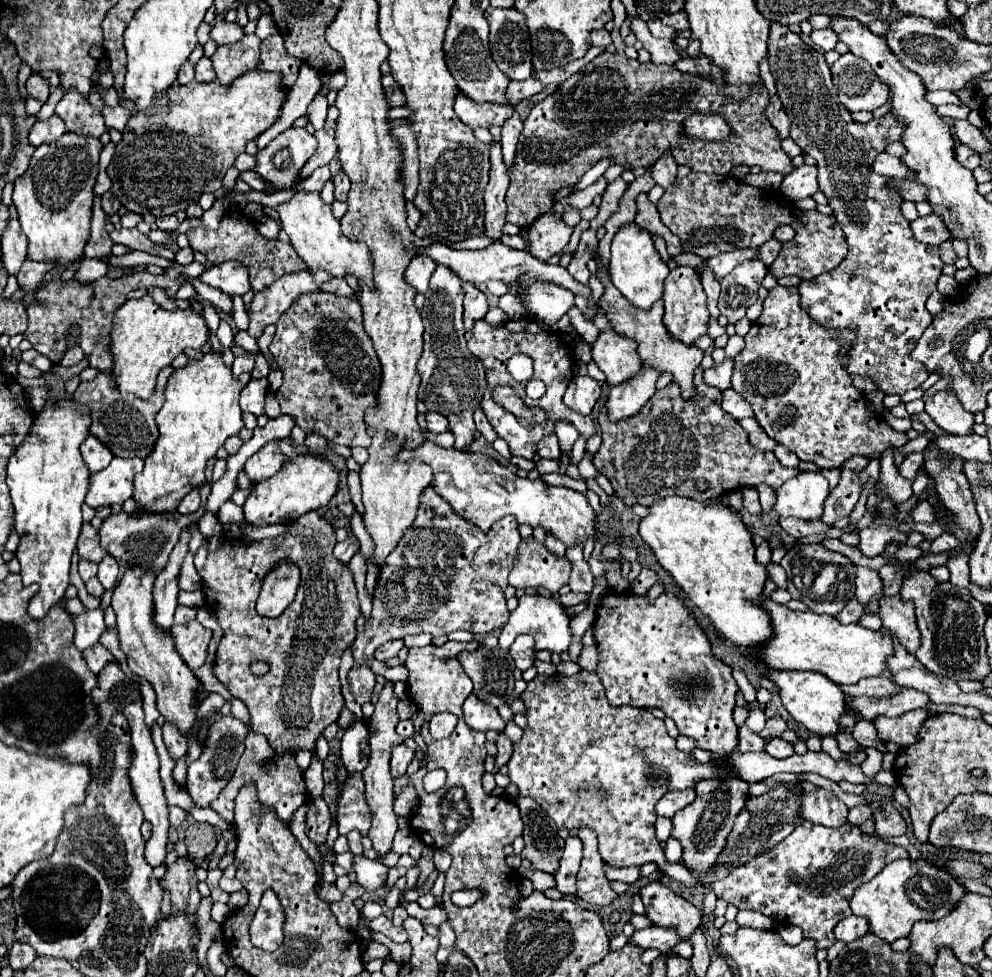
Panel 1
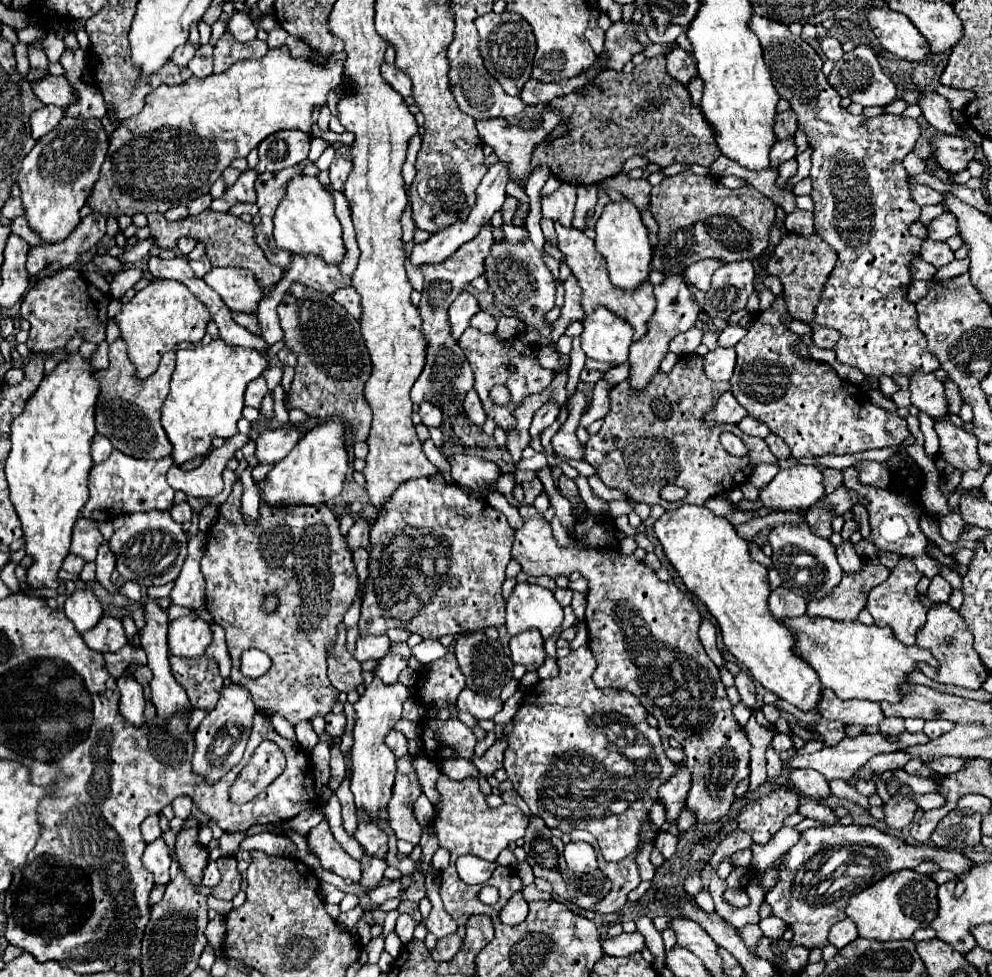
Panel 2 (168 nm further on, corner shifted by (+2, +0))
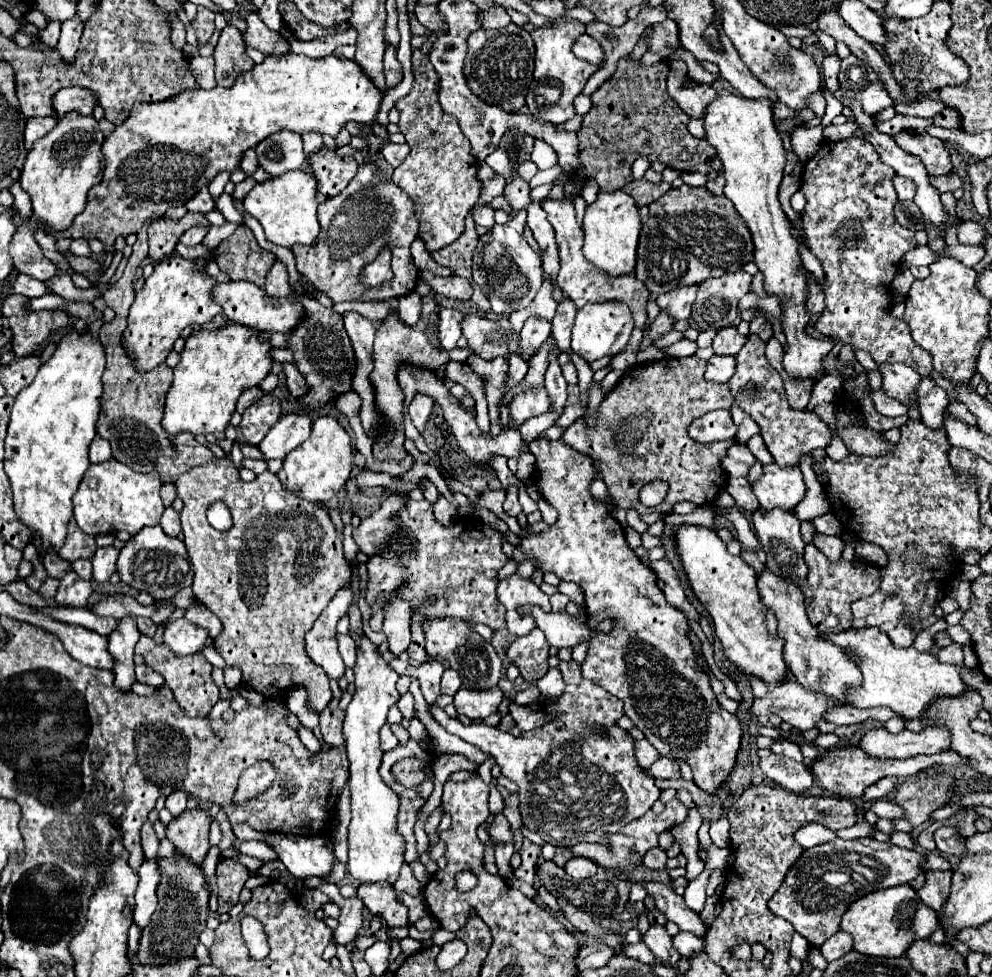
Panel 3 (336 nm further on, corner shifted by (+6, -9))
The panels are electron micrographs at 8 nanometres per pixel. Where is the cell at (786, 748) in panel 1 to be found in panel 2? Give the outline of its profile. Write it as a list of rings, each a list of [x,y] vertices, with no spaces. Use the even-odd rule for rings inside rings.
[[[777,733],[777,735],[773,737],[771,745],[773,745],[773,749],[775,749],[777,753],[783,753],[783,751],[789,751],[789,749],[793,747],[793,741],[791,741],[791,737],[789,737],[789,735]]]

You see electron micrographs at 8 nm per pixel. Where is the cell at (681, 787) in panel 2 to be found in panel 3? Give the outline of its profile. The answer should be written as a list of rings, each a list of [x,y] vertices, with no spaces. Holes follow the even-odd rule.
[[[661,756],[651,768],[649,772],[655,776],[655,778],[661,778],[661,780],[677,780],[681,778],[681,772],[679,772],[679,766],[667,758],[667,756]]]

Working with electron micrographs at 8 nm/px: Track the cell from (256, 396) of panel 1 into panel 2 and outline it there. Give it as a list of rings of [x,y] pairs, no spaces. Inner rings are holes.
[[[257,377],[253,379],[253,383],[247,385],[247,391],[245,391],[245,405],[247,407],[255,407],[255,409],[261,409],[261,401],[267,393],[267,383],[263,377]]]

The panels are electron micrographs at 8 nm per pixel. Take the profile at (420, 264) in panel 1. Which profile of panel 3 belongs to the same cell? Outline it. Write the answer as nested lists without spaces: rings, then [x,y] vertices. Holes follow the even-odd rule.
[[[475,204],[473,206],[473,222],[475,222],[475,226],[493,228],[493,224],[495,224],[493,214],[495,214],[495,210],[491,208],[491,204]]]

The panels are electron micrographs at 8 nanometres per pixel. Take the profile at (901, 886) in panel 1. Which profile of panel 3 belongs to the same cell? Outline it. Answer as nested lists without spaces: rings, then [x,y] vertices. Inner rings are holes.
[[[909,884],[897,888],[877,890],[853,902],[843,914],[841,930],[853,936],[853,950],[867,956],[897,958],[907,952],[913,940],[925,940],[939,928],[939,916],[935,910],[925,906],[917,892]]]

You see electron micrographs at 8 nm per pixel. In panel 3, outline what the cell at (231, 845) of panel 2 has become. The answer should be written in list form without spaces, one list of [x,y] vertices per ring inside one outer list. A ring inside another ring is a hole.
[[[247,824],[233,826],[233,832],[235,832],[235,836],[237,836],[239,842],[247,842],[247,840],[259,840],[259,842],[265,842],[265,838],[267,838],[265,832],[257,832],[257,830],[253,830],[251,826],[247,826]]]

